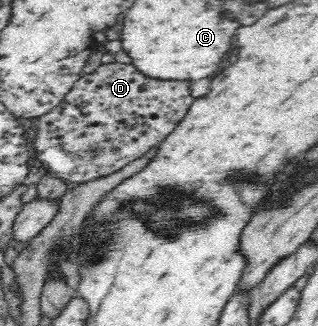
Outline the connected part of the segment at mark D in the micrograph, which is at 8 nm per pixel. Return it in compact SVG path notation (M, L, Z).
M120 62L102 64L93 73L84 74L79 78L74 88L67 93L63 102L55 107L54 111L39 118L34 140L37 159L47 171L57 174L70 184L75 182L82 184L109 175L143 157L151 147L159 146L185 118L193 103L189 82L163 82L145 78L131 64Z

